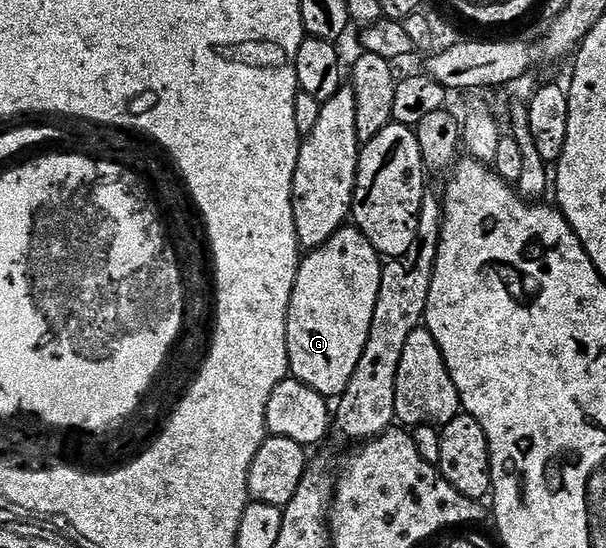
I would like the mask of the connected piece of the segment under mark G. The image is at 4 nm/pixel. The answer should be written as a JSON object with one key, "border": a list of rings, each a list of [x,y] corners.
{"border":[[[354,225],[340,228],[324,245],[301,256],[286,322],[293,378],[327,397],[341,397],[346,392],[356,365],[360,365],[364,345],[368,345],[383,266],[368,237]]]}

